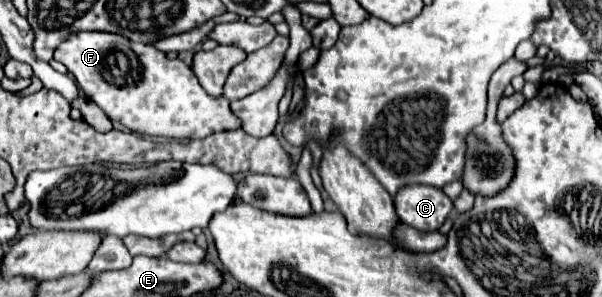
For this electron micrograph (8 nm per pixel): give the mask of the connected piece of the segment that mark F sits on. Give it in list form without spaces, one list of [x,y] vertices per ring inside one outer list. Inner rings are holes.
[[[80,31],[56,47],[54,59],[66,65],[88,99],[131,132],[170,139],[204,139],[218,131],[242,129],[228,99],[210,97],[184,61],[170,59],[152,45],[106,31]]]

